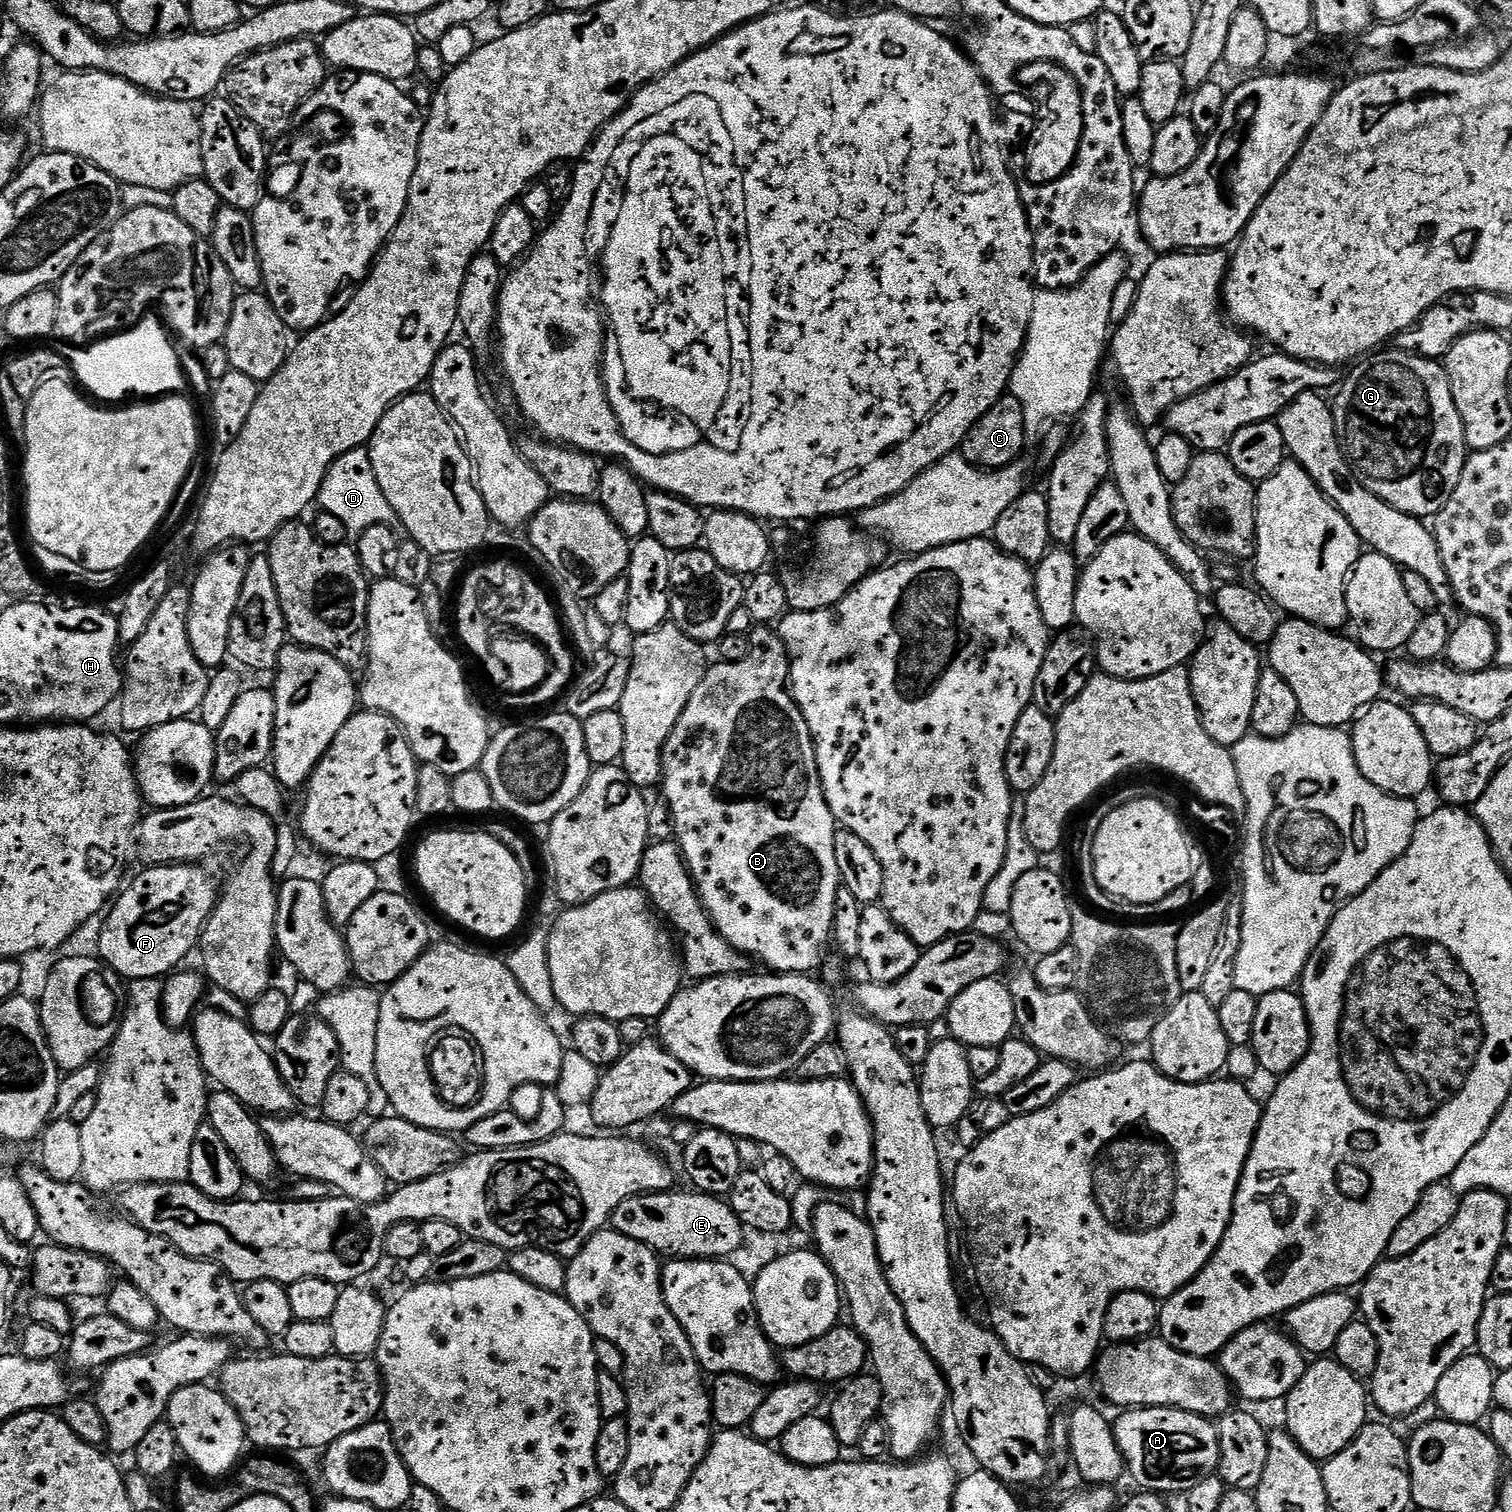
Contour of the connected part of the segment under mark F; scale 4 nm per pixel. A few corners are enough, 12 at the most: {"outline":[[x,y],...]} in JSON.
{"outline":[[200,866],[147,870],[115,897],[99,959],[128,982],[197,951],[218,903]]}

